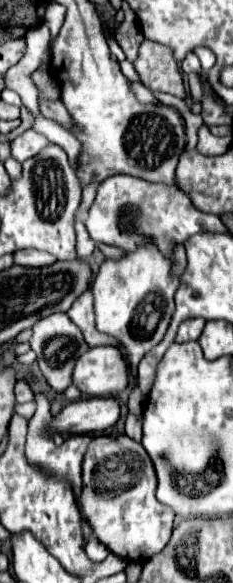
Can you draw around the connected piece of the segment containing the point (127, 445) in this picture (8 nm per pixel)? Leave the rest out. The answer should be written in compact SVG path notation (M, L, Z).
M99 435L89 443L83 461L83 493L79 503L95 537L129 563L143 563L169 543L175 513L157 501L155 467L141 443L127 435Z

